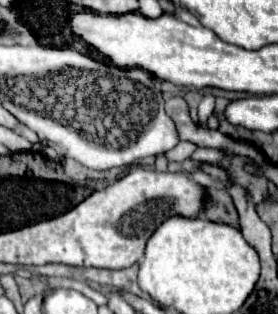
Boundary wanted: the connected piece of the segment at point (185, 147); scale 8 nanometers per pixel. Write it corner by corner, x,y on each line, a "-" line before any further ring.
178,142
172,150
164,152
164,156
166,156
166,160
182,162
182,160
190,158
190,154
192,154
196,148
198,148
198,146
196,146
196,144
192,144
192,142

